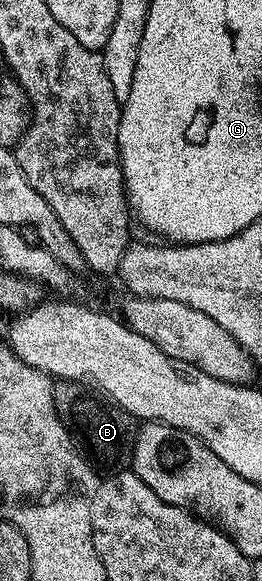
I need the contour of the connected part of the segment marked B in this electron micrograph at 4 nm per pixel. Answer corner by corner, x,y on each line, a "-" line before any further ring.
56,379
51,393
55,399
55,408
59,412
61,422
67,427
68,434
70,434
76,445
86,453
90,463
96,469
102,470
104,468
104,473
114,474
132,467
135,459
135,438
137,435
137,421
134,416
131,416
114,400
100,394
94,387
77,380

